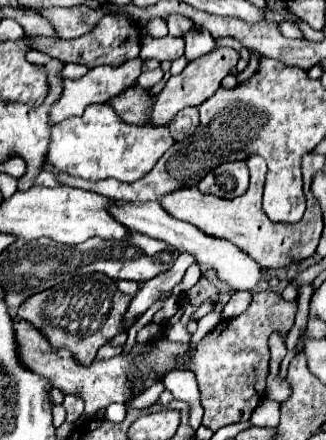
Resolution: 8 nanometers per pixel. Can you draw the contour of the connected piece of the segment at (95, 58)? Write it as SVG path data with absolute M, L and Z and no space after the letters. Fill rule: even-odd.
M104 17L94 31L78 37L78 39L70 39L70 41L52 41L48 37L38 37L32 41L32 49L40 49L42 53L62 59L66 63L82 63L88 67L98 67L98 65L120 65L128 59L138 57L140 53L140 27L130 23L128 19L118 19L118 17Z

